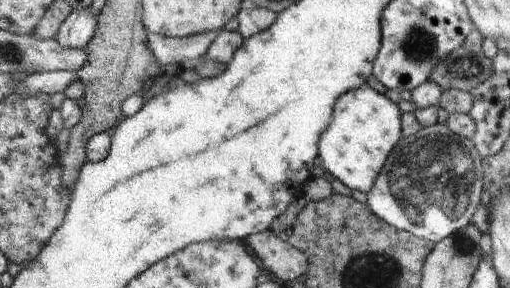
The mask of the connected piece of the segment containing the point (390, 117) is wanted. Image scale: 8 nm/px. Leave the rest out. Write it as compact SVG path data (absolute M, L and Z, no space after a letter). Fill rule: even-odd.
M368 84L340 95L332 109L330 123L317 143L324 172L342 181L351 191L367 194L388 155L402 139L401 115L397 103Z

